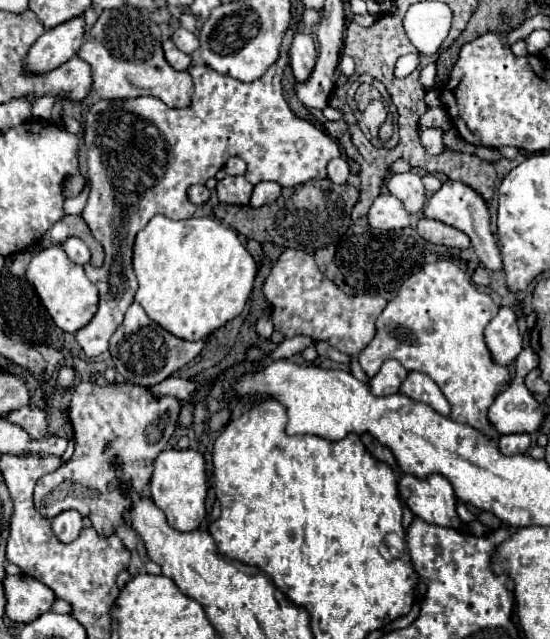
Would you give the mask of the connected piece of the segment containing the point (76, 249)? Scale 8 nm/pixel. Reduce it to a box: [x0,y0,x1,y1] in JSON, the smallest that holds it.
[61,237,91,265]

